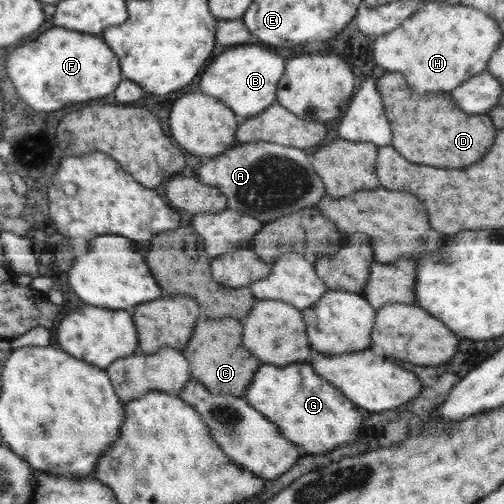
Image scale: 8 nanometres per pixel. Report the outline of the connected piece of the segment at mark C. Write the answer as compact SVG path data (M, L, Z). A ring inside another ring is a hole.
M231 316L218 320L198 318L190 342L181 351L190 363L189 371L192 378L216 395L244 398L244 392L247 391L262 362L243 345L242 335L241 321Z

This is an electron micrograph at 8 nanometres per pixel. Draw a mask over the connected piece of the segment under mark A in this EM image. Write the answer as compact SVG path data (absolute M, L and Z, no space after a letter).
M272 141L237 143L218 156L202 160L197 173L202 184L217 188L227 198L227 208L257 218L263 225L303 208L316 207L326 195L304 150Z

